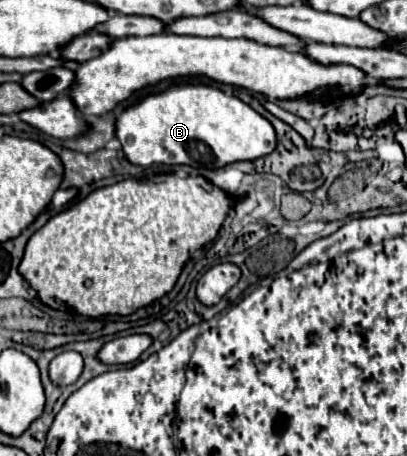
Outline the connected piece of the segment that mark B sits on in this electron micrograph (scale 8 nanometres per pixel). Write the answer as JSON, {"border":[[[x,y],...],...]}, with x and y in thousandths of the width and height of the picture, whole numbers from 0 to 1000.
{"border":[[[425,186],[391,208],[361,208],[292,252],[287,305],[297,309],[312,349],[332,362],[469,362],[494,371],[538,371],[577,353],[627,353],[671,336],[681,322],[676,283],[646,252],[592,217],[563,213],[518,186]]]}

